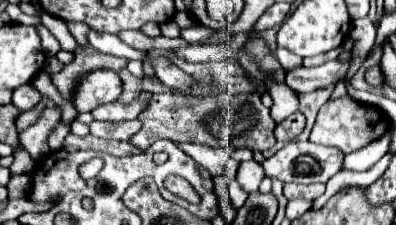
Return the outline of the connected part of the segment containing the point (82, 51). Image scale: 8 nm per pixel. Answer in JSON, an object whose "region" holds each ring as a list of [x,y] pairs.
{"region":[[[76,46],[74,60],[68,66],[64,66],[64,70],[58,74],[56,86],[62,96],[70,96],[72,94],[72,80],[80,78],[80,74],[86,74],[86,72],[98,70],[98,68],[110,68],[110,70],[118,72],[126,64],[128,64],[126,58],[102,54],[102,52],[94,50],[92,46]]]}

